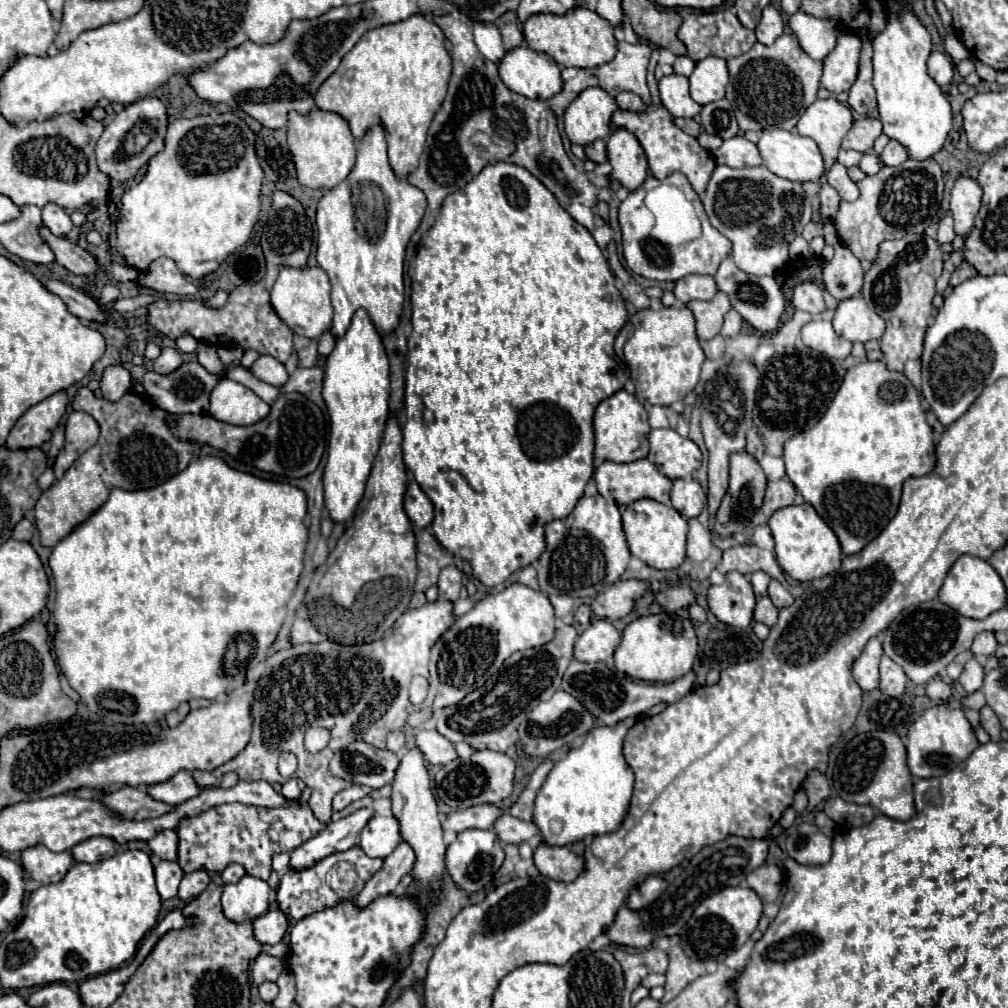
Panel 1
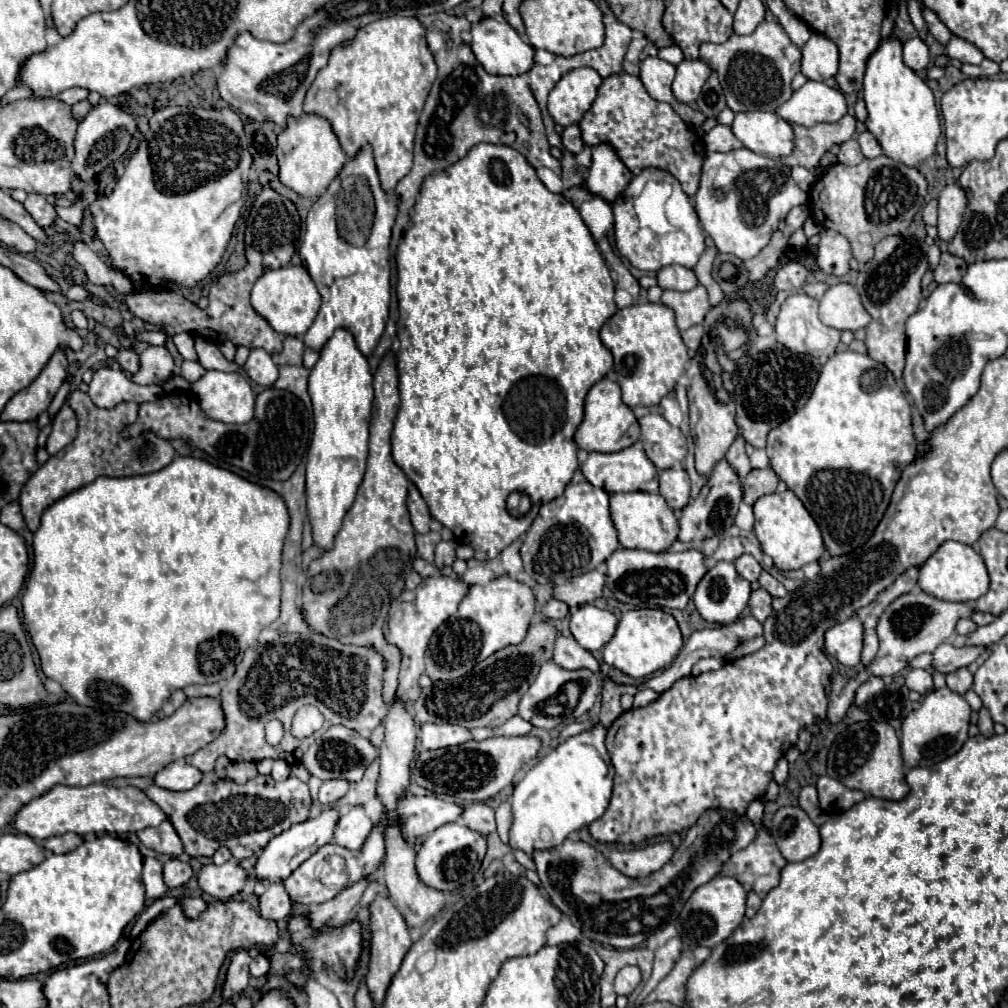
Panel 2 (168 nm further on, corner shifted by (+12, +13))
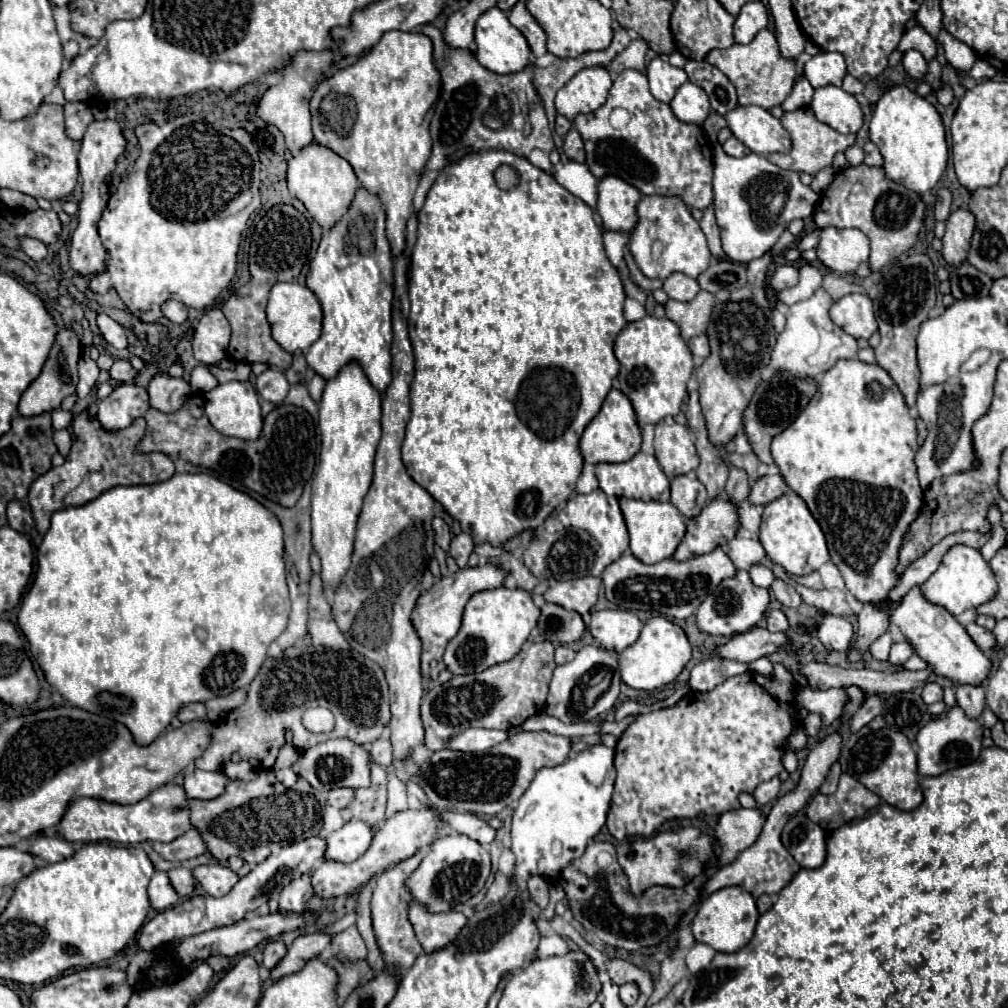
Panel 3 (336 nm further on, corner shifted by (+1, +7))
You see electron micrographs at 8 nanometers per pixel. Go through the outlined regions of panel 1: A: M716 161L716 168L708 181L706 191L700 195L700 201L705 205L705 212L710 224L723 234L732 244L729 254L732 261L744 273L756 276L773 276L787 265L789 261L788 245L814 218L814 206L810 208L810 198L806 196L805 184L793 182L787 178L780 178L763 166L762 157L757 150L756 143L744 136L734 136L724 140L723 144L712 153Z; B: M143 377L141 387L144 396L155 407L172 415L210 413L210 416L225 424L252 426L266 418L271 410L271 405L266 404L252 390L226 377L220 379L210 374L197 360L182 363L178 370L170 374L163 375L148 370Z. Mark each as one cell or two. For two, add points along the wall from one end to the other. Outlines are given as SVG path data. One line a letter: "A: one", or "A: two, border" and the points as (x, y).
A: two, border (717, 165), (724, 164), (731, 167), (762, 165)
B: two, border (221, 379), (215, 384), (209, 394), (207, 412)

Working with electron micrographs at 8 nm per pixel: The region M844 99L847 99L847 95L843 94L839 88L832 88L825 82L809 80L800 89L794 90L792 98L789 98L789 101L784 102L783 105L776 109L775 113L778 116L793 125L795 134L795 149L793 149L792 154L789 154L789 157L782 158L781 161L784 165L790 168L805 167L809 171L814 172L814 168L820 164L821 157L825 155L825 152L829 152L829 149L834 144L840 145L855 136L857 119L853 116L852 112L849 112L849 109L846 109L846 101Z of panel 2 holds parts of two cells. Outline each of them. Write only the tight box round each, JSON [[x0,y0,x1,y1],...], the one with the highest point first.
[[775,80,849,128],[782,112,856,172]]

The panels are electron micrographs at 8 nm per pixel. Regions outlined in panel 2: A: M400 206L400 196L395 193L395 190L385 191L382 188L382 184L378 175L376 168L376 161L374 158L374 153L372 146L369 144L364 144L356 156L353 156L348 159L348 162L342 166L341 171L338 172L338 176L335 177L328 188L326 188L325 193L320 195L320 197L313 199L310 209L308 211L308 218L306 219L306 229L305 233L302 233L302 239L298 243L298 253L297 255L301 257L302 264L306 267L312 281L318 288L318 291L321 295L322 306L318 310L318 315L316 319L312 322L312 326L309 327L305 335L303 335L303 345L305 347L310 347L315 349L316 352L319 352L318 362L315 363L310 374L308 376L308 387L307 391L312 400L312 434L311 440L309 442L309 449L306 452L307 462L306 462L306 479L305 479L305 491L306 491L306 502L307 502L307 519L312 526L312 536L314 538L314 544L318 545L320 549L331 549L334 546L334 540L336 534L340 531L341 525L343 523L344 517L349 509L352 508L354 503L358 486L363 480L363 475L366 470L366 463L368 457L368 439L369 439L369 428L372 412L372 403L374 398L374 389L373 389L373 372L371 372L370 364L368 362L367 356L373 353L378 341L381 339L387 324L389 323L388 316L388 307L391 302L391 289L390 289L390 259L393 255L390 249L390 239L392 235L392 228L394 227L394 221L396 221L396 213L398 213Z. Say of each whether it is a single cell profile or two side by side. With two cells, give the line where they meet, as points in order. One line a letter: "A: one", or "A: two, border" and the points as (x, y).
A: two, border (319, 352), (323, 343), (340, 326), (344, 326), (353, 336), (359, 350), (366, 356)

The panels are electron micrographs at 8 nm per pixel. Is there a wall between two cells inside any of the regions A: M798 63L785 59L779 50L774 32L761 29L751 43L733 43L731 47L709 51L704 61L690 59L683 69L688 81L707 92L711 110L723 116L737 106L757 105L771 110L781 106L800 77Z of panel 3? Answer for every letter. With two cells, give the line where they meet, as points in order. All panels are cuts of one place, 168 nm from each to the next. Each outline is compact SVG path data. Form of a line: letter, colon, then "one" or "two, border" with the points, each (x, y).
A: two, border (706, 60), (716, 66), (733, 85), (738, 105)

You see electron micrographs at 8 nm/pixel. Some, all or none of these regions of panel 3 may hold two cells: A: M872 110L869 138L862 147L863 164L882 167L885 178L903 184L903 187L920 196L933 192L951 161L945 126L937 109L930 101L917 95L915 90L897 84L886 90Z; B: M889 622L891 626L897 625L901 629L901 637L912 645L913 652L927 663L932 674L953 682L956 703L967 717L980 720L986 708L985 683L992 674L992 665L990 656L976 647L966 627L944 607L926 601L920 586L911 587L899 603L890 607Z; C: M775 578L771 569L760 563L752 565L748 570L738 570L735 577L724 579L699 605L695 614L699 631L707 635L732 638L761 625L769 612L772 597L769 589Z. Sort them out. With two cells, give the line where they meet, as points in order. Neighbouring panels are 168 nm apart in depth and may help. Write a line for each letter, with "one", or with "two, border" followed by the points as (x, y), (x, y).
A: two, border (868, 140), (878, 149), (882, 157), (882, 166)
B: two, border (955, 685), (962, 683), (984, 686)
C: two, border (748, 570), (749, 577), (755, 584), (768, 589)

